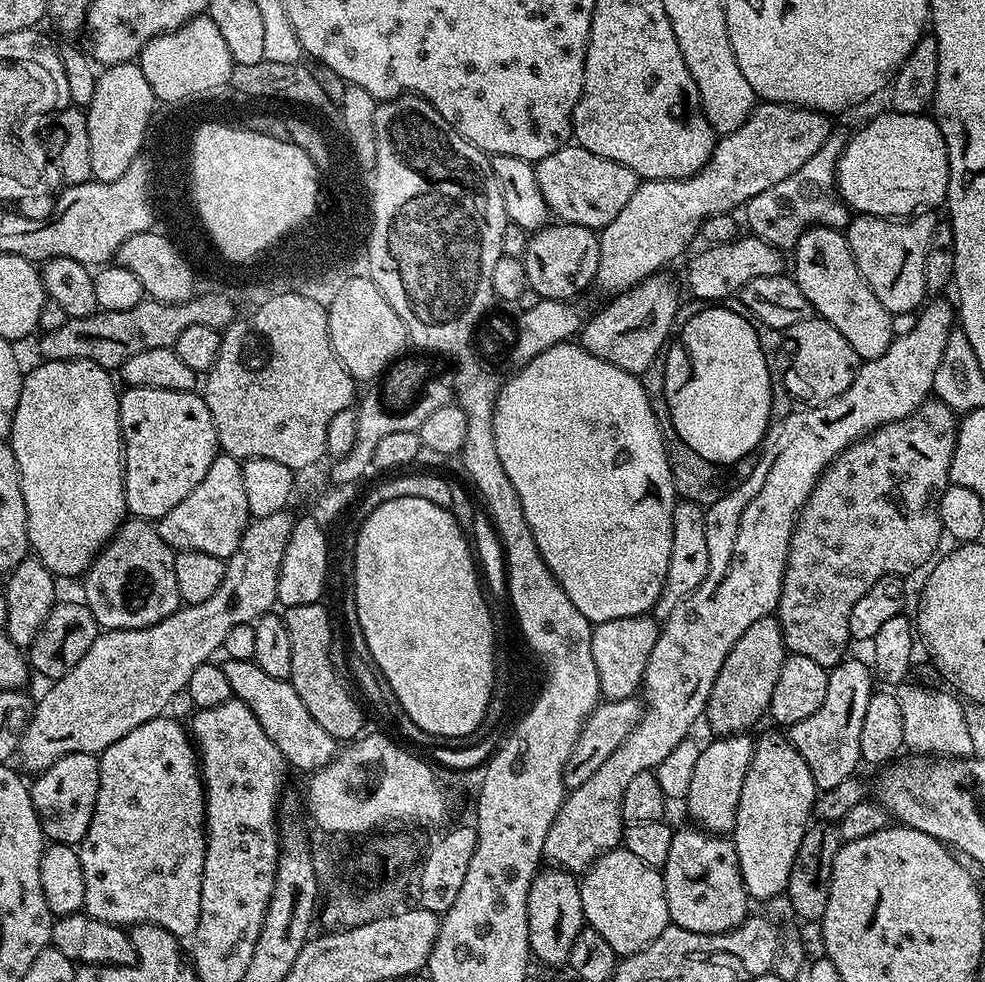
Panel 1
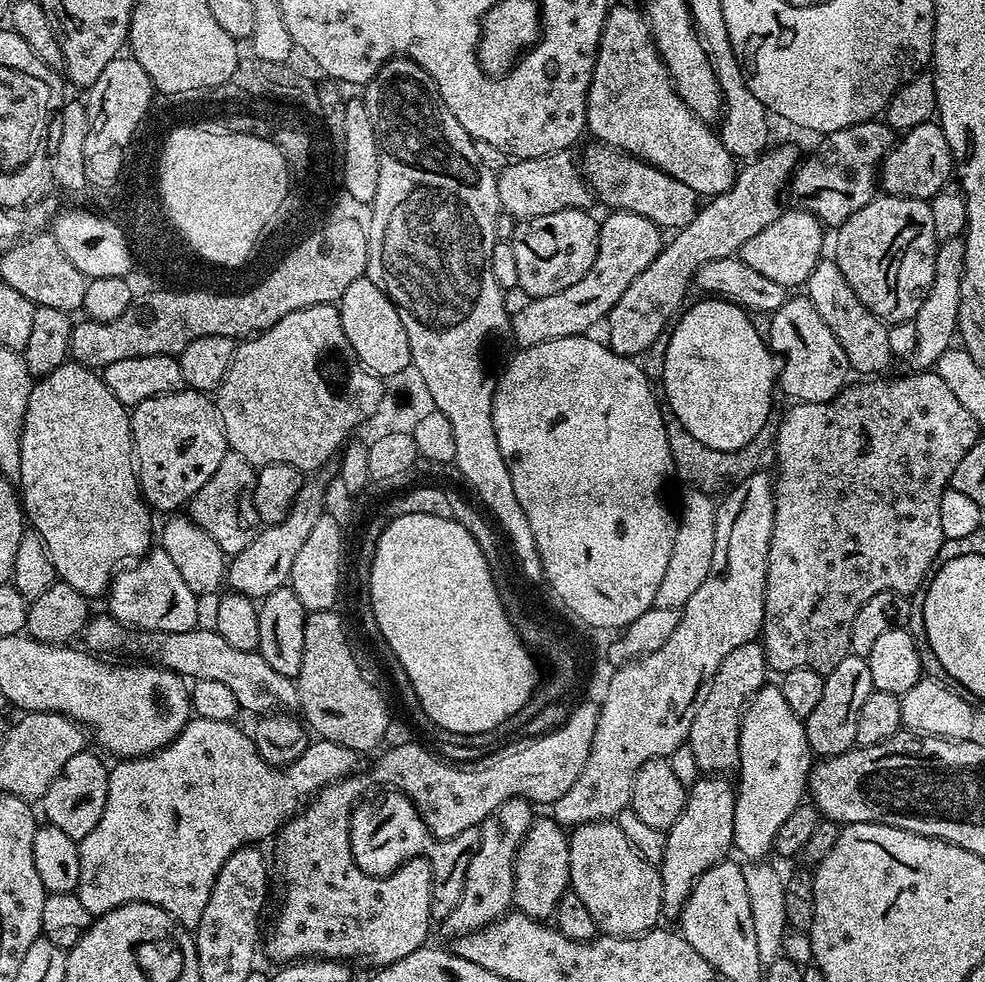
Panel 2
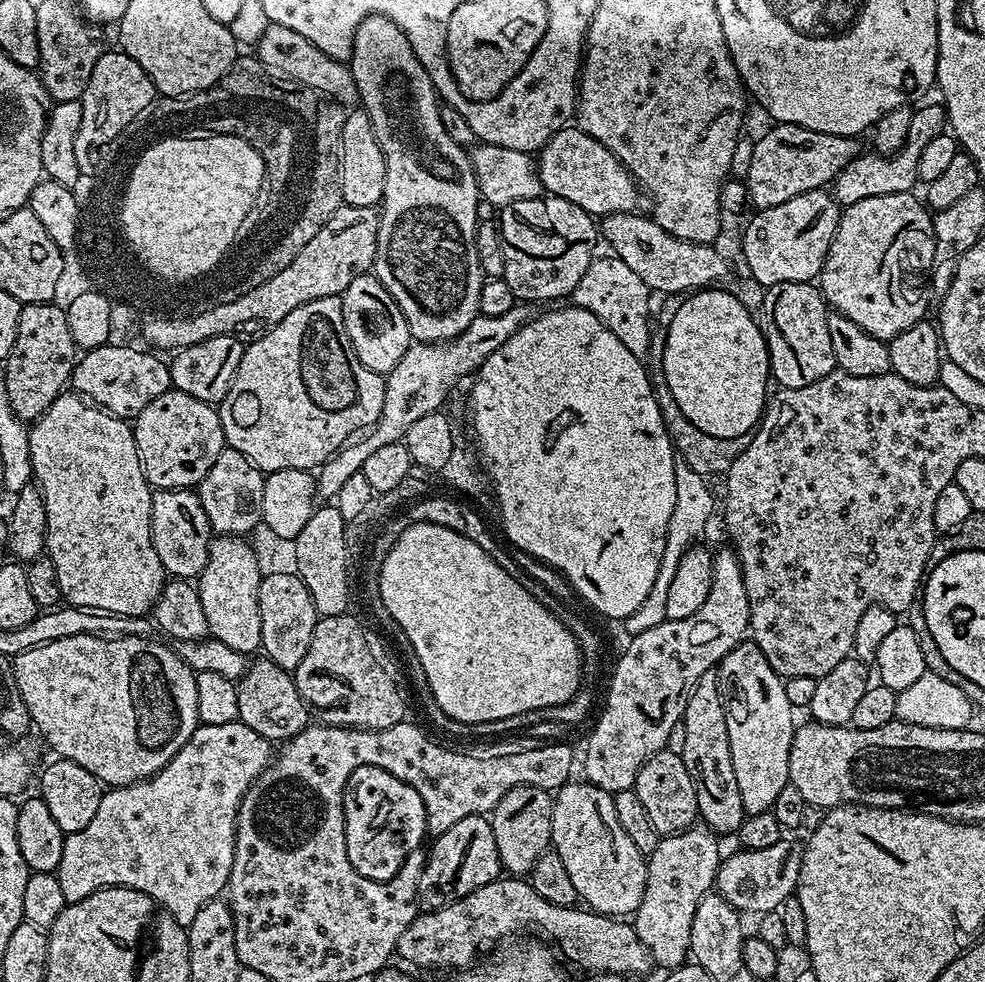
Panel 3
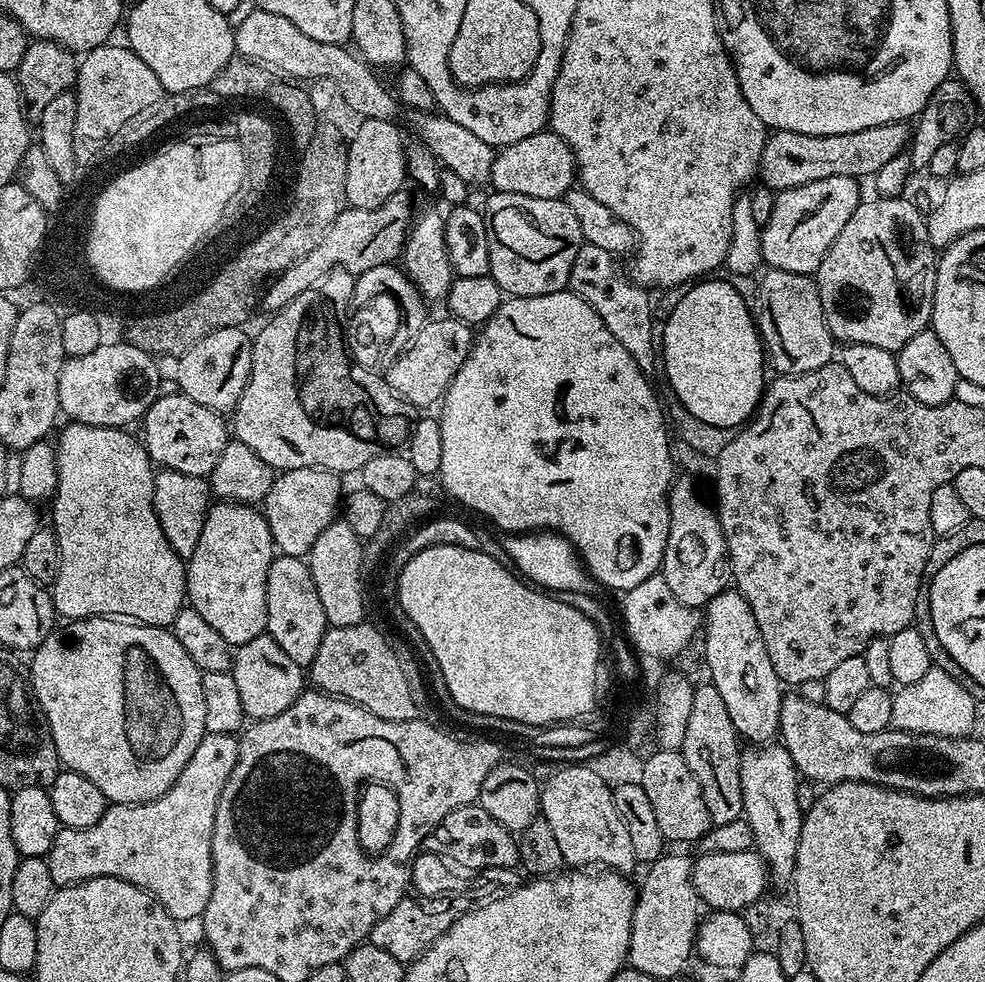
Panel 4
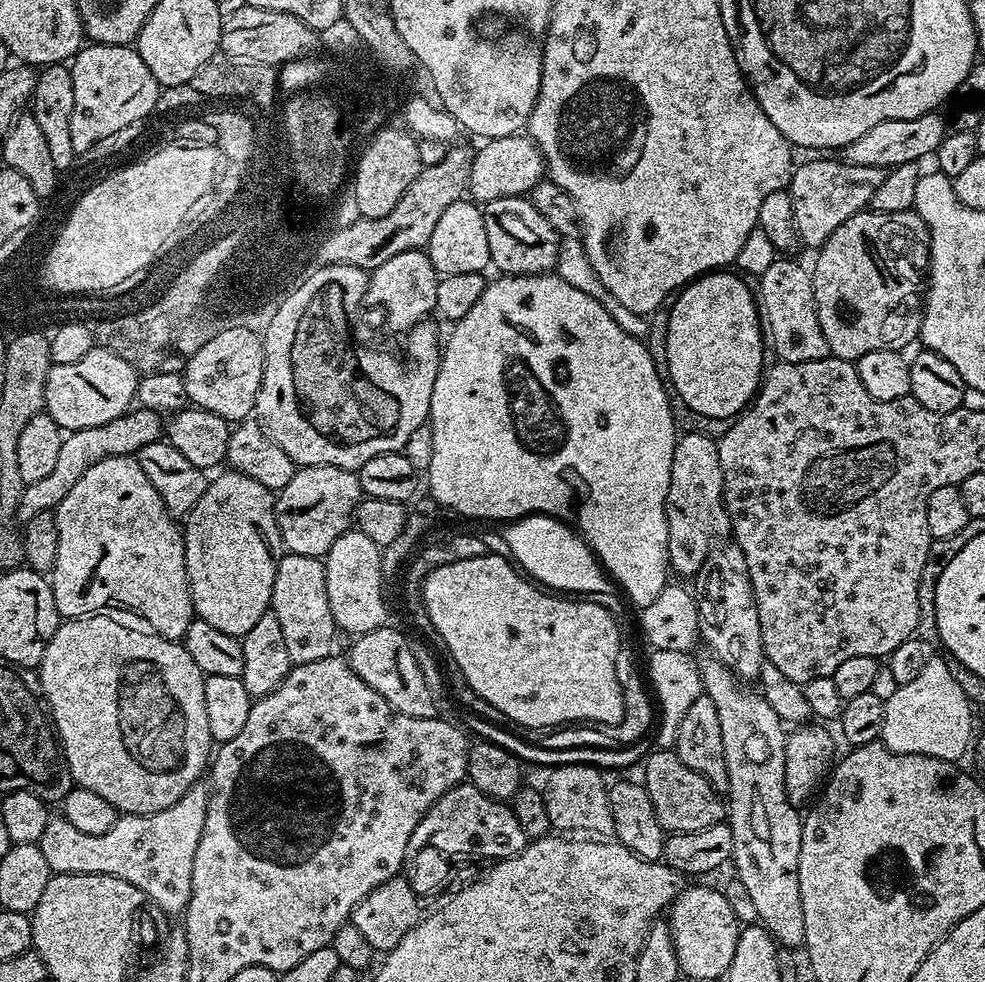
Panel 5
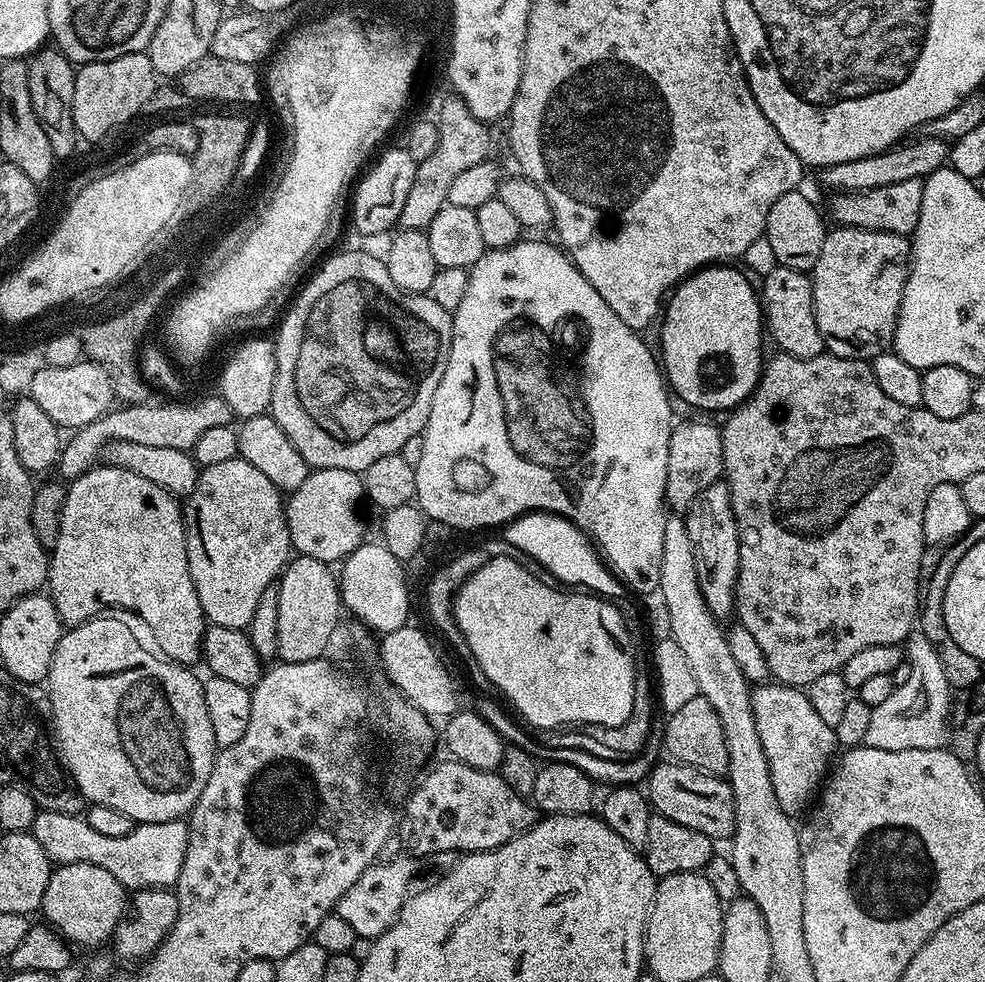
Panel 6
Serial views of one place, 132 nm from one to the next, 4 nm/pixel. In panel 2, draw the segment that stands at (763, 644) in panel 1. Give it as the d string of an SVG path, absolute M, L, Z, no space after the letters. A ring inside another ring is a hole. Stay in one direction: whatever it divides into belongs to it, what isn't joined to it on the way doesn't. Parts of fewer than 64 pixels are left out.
M760 642L743 644L738 650L730 650L726 658L722 658L722 666L718 666L712 679L701 691L694 705L694 722L690 722L687 744L690 750L694 750L694 762L704 774L732 774L740 767L740 718L744 714L745 707L757 688L761 687L769 679L770 669L768 657L764 654L764 645Z

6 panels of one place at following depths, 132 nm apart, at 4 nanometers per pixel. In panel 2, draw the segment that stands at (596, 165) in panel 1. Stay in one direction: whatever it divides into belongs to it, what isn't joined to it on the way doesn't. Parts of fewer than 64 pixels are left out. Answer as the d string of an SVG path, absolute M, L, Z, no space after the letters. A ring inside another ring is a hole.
M571 151L555 152L529 160L513 159L500 169L496 177L500 207L505 213L516 216L517 221L529 220L542 214L554 214L563 208L589 207L594 197L588 181L584 179L577 157Z

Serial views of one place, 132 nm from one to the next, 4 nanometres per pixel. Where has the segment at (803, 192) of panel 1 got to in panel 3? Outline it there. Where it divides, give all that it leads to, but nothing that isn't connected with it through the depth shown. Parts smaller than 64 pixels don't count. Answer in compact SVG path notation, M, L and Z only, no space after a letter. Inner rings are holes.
M943 103L923 104L919 105L920 109L917 107L913 111L910 134L906 134L906 142L895 156L861 154L854 162L850 162L850 166L846 166L838 173L834 181L834 195L841 206L862 202L862 198L882 198L882 194L902 194L915 189L915 184L920 180L918 162L922 158L922 150L926 150L930 141L942 135L946 128Z

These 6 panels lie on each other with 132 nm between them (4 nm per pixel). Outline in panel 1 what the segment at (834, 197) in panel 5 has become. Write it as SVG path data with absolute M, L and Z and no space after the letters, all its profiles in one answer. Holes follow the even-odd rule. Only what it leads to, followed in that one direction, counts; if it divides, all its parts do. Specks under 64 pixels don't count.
M751 234L741 235L728 243L713 244L705 247L705 252L700 252L688 264L688 288L697 296L700 302L724 302L728 295L739 293L754 278L766 278L767 276L778 276L785 271L784 255L779 248L762 242L758 237Z

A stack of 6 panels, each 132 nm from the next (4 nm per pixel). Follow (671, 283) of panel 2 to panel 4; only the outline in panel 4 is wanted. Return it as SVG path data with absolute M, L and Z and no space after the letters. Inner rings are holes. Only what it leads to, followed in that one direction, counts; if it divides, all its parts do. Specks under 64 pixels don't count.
M904 122L870 126L866 130L854 130L850 134L798 134L773 131L762 150L758 173L763 187L784 192L806 182L818 182L818 178L835 176L875 177L886 162L905 151L911 139L909 125Z

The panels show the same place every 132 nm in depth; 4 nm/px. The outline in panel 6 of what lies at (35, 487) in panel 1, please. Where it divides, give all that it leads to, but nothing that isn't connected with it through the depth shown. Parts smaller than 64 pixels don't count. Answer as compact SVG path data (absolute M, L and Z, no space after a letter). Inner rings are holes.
M93 466L89 472L82 474L67 485L62 514L60 515L58 542L50 549L46 588L58 610L61 621L65 625L83 624L84 621L92 619L93 616L103 613L105 610L133 612L152 631L152 636L156 639L157 644L155 644L155 647L172 663L185 666L196 666L196 664L201 663L206 621L202 610L202 602L198 602L198 590L194 590L194 582L190 578L190 562L186 554L186 534L184 533L184 514L181 501L170 495L166 490L162 490L162 486L154 486L154 482L146 482L146 478L138 478L138 474L130 474L130 470L122 470L111 466Z

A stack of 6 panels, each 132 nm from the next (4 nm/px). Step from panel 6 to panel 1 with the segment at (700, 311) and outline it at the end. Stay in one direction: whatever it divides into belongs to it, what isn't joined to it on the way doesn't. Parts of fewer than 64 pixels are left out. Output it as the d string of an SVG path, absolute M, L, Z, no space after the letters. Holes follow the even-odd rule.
M728 306L701 307L704 308L701 312L694 313L685 322L684 329L680 332L680 344L672 342L667 345L668 361L664 364L662 385L670 418L674 422L674 430L678 430L682 442L686 442L686 446L690 446L694 454L702 454L702 458L709 460L713 466L732 464L743 456L751 457L761 447L769 431L768 420L773 419L774 373L768 369L771 368L770 362L764 357L758 334L754 334L754 326L747 315L739 316L738 313L724 307Z

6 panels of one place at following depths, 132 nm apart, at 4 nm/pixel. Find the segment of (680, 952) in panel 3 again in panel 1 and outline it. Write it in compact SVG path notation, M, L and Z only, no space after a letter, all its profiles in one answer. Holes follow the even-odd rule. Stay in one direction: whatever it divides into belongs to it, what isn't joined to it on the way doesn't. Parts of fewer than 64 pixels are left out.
M748 734L738 736L716 736L709 744L705 743L694 765L694 775L690 777L690 790L686 797L691 823L705 832L728 834L735 829L738 814L738 798L742 798L742 782L746 782L746 770L750 770L750 758L754 754L754 740Z

